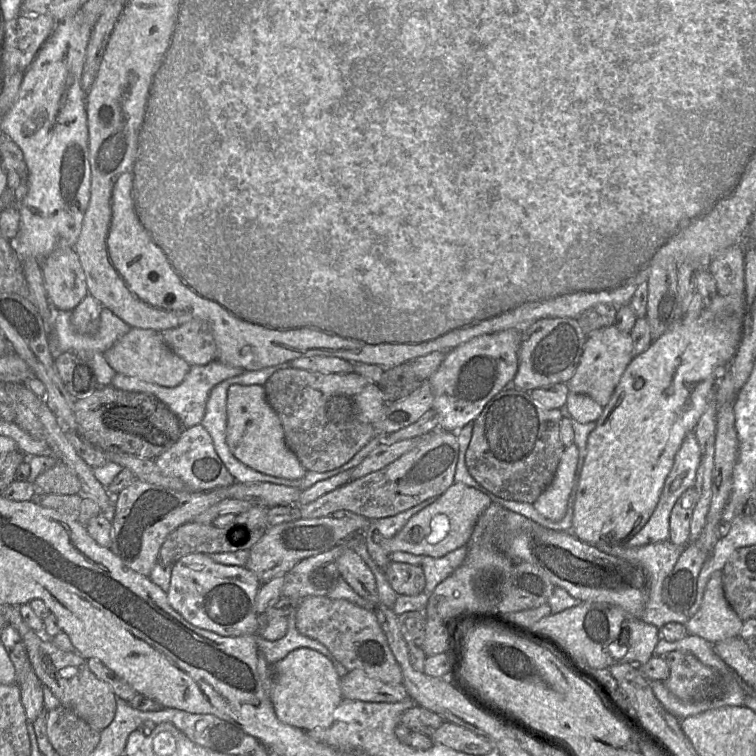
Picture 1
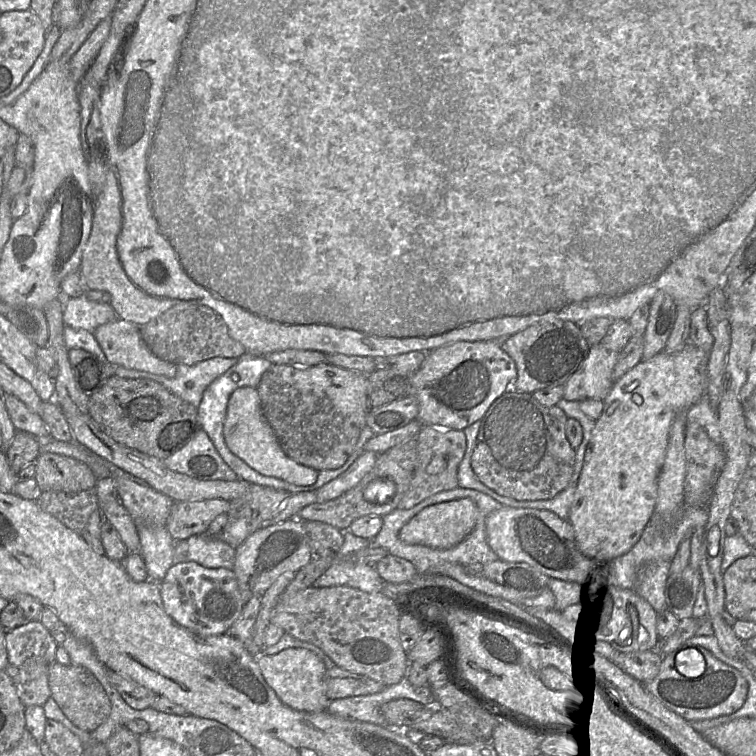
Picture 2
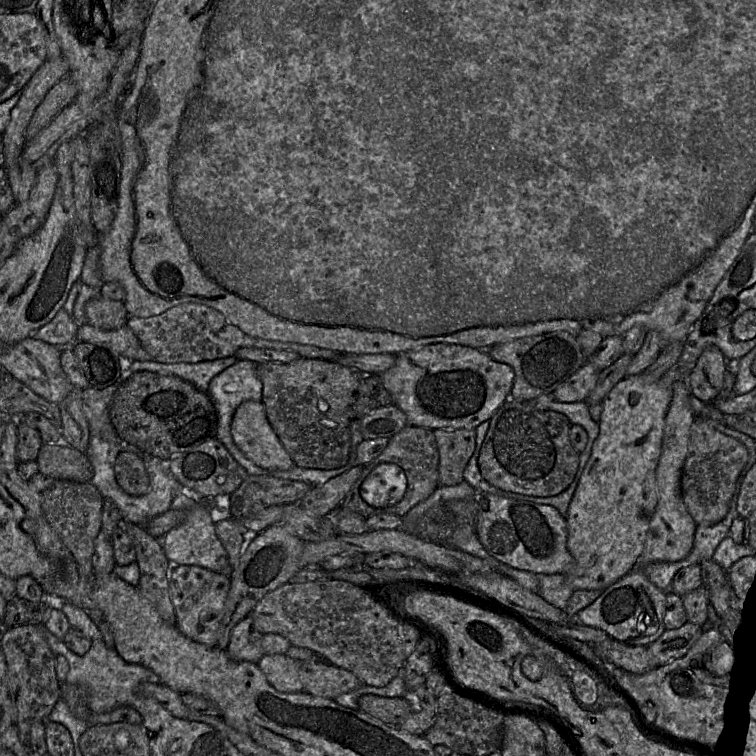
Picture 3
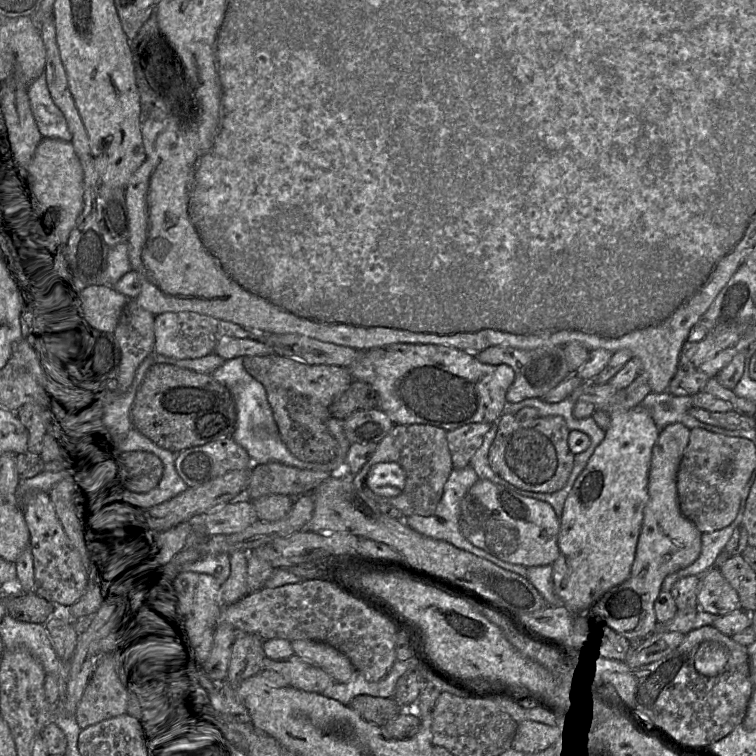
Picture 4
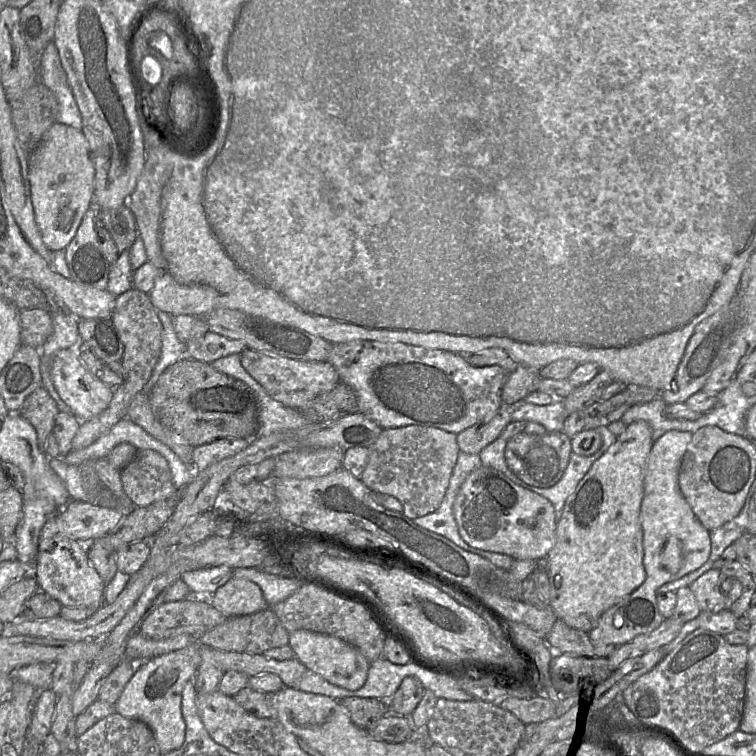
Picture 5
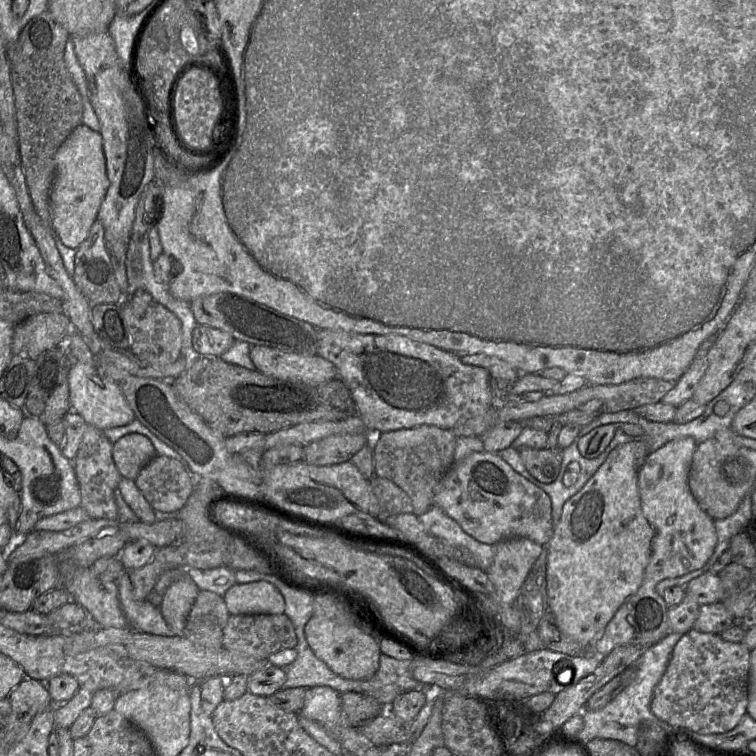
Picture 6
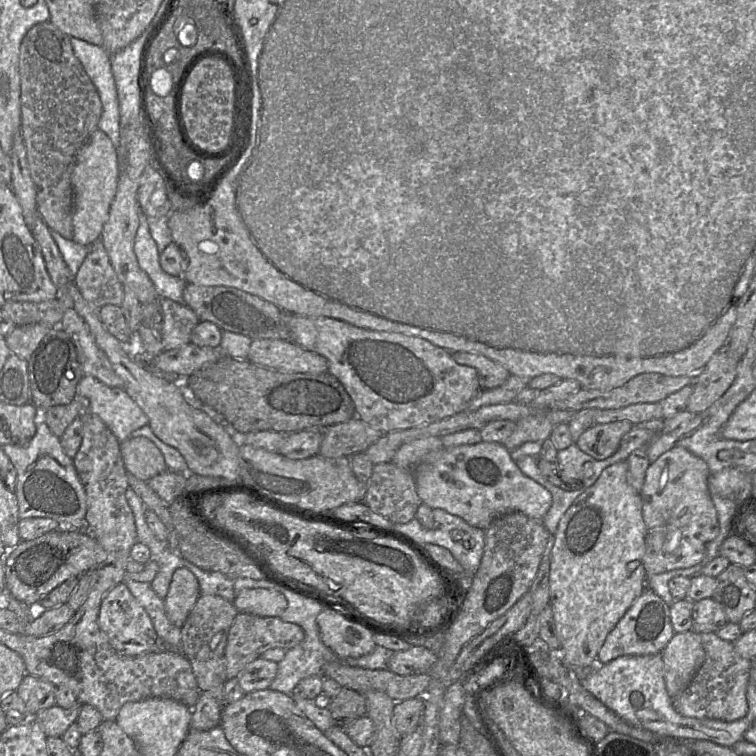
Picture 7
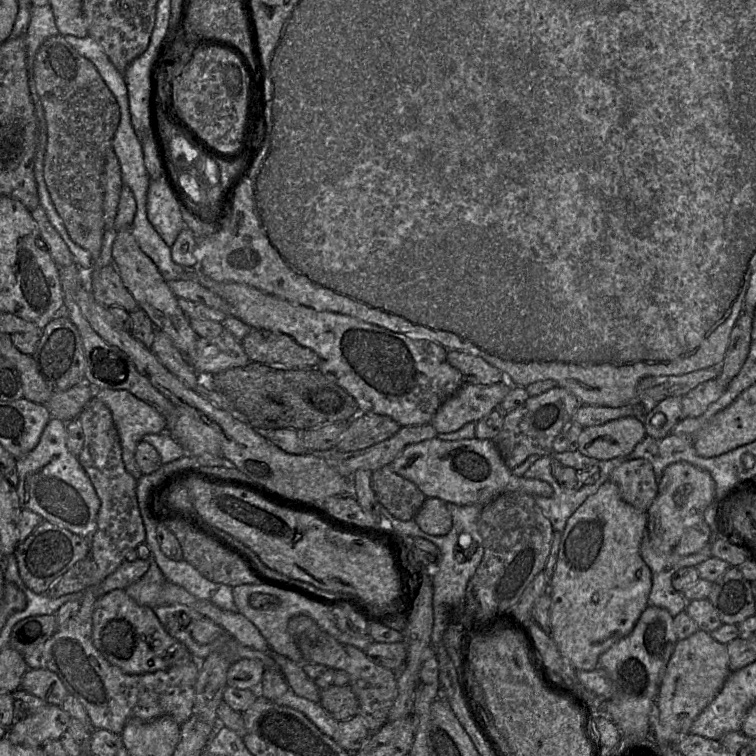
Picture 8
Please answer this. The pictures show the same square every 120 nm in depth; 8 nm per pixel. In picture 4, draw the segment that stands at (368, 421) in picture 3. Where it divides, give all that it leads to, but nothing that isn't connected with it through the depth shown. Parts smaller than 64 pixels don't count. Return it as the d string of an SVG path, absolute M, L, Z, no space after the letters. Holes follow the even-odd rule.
M379 408L360 411L344 420L344 431L351 444L378 444L394 427Z

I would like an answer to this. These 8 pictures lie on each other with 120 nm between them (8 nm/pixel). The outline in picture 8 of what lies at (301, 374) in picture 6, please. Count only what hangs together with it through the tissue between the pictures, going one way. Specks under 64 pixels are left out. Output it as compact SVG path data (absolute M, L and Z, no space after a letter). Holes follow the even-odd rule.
M253 329L241 342L251 362L279 369L318 367L318 355L285 334Z

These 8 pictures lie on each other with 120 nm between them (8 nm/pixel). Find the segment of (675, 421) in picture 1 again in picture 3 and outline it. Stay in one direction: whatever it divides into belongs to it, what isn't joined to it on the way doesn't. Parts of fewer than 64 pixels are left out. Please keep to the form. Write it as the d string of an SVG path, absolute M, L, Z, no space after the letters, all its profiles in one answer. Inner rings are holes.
M675 368L656 381L646 381L641 373L618 382L602 400L600 432L594 441L579 484L569 505L566 518L567 548L572 563L564 571L568 585L574 590L606 590L628 574L643 552L651 518L658 503L656 468L662 451L665 419L673 399L673 384L682 379Z

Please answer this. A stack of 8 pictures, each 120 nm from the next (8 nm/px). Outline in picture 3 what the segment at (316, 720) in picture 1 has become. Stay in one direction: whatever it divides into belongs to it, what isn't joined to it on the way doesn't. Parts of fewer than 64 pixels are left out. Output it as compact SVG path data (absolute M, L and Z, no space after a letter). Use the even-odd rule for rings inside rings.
M264 654L257 666L269 684L279 692L302 692L299 677L300 661L282 654Z

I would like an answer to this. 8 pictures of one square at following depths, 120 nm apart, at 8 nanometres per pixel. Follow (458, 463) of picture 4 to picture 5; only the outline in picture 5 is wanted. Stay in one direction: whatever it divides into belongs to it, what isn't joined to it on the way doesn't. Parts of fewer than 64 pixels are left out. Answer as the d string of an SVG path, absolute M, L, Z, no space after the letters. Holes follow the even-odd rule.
M502 404L496 414L489 419L470 426L456 435L460 452L479 454L488 444L499 437L504 428L512 421L514 406Z

